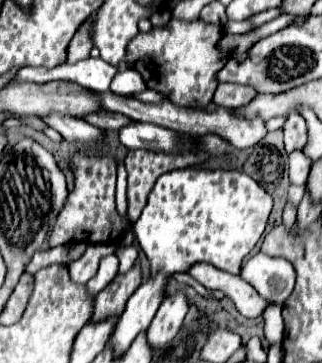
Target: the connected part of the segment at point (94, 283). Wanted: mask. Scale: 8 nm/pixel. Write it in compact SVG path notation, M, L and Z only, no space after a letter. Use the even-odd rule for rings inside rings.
M112 253L112 255L108 255L108 257L104 257L102 261L100 261L100 269L98 269L98 273L86 283L86 291L92 295L92 297L96 297L102 289L106 289L106 285L116 277L116 273L118 273L118 255L116 253Z

